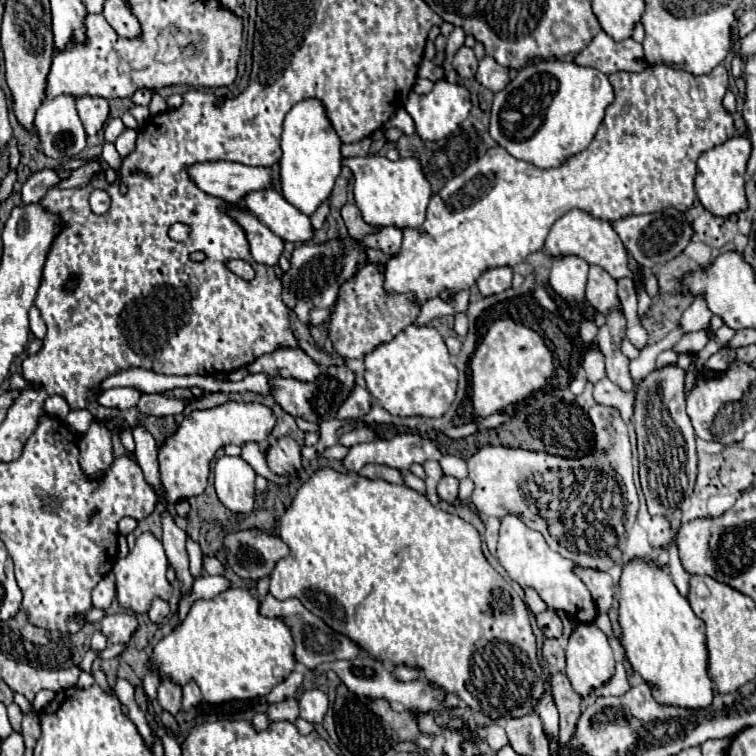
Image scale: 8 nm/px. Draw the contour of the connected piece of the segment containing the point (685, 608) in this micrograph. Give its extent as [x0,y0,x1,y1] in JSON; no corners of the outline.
[618,560,716,710]

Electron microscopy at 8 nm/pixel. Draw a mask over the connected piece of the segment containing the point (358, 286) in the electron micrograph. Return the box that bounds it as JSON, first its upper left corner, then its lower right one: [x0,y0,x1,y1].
[328,248,420,360]

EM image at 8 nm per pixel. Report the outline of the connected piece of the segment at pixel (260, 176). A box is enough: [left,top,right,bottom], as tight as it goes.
[188,160,272,202]

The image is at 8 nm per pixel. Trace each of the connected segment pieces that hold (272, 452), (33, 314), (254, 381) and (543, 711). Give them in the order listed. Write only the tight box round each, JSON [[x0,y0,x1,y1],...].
[[266,436,302,474],[30,306,46,338],[224,374,270,396],[536,684,558,736]]

